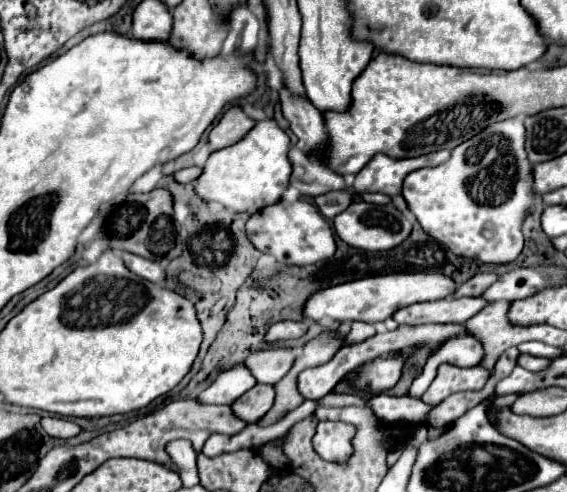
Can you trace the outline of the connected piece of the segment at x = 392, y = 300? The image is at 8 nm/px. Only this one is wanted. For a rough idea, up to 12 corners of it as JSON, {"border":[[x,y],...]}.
{"border":[[441,272],[369,276],[313,294],[305,320],[379,322],[453,296]]}

